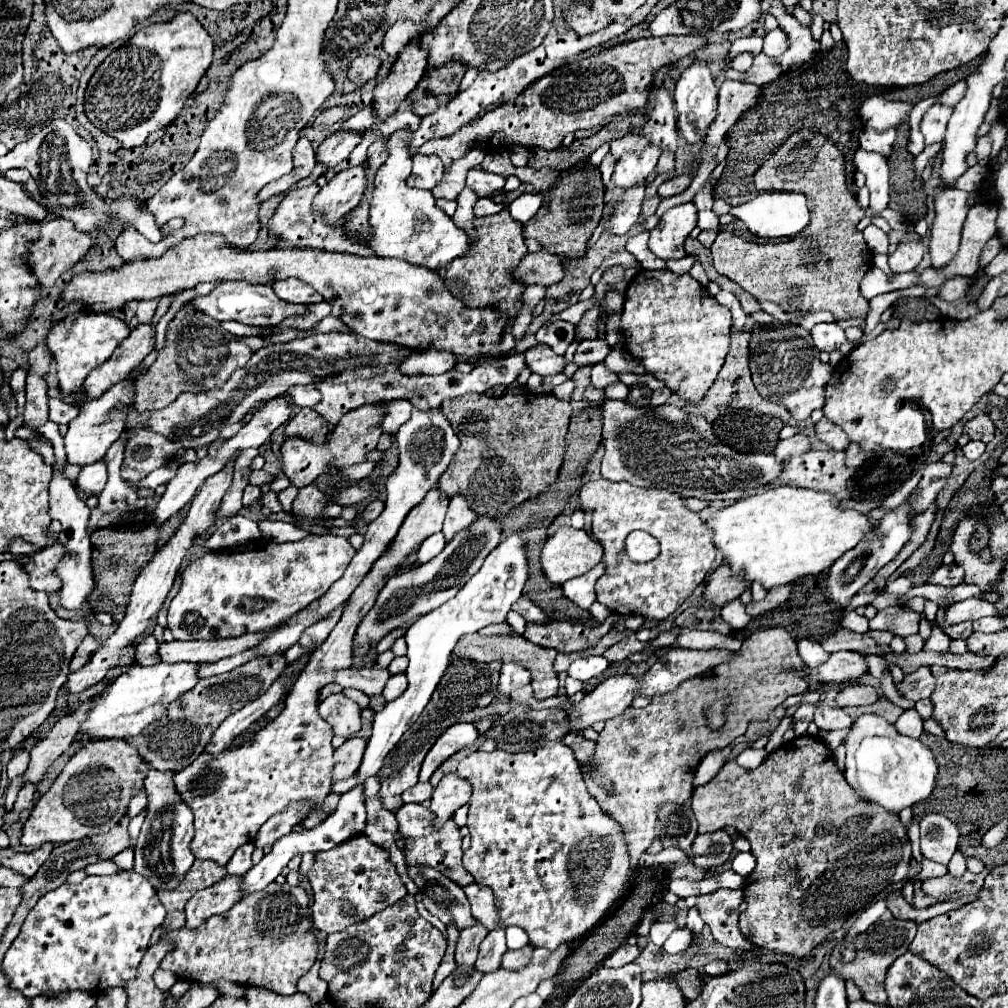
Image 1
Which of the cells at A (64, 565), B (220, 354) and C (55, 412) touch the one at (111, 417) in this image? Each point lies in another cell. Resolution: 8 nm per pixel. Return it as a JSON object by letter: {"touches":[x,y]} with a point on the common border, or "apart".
{"A":{"touches":[64,448]},"B":{"touches":[133,388]},"C":{"touches":[76,416]}}

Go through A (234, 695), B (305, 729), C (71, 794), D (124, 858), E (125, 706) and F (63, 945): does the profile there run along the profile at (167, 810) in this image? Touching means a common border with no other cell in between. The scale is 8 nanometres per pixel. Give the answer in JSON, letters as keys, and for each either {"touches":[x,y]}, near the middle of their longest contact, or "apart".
{"A":{"touches":[162,770]},"B":{"touches":[192,812]},"C":{"touches":[145,778]},"D":{"touches":[133,859]},"E":"apart","F":{"touches":[145,877]}}

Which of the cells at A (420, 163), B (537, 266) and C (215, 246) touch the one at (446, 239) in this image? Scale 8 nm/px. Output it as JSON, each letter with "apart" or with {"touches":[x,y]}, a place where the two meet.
{"A":{"touches":[409,176]},"B":"apart","C":{"touches":[407,261]}}

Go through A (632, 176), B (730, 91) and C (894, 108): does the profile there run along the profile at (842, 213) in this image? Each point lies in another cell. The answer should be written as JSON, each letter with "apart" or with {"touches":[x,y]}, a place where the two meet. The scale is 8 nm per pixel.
{"A":"apart","B":{"touches":[748,110]},"C":{"touches":[859,109]}}

